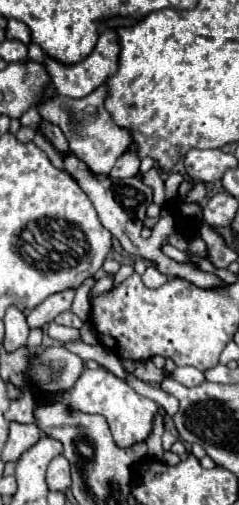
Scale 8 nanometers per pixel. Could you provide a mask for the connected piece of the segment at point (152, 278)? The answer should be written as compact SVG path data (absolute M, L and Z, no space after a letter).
M149 266L141 278L143 278L143 284L145 284L147 288L159 288L161 284L167 282L167 276L159 274L155 266Z

